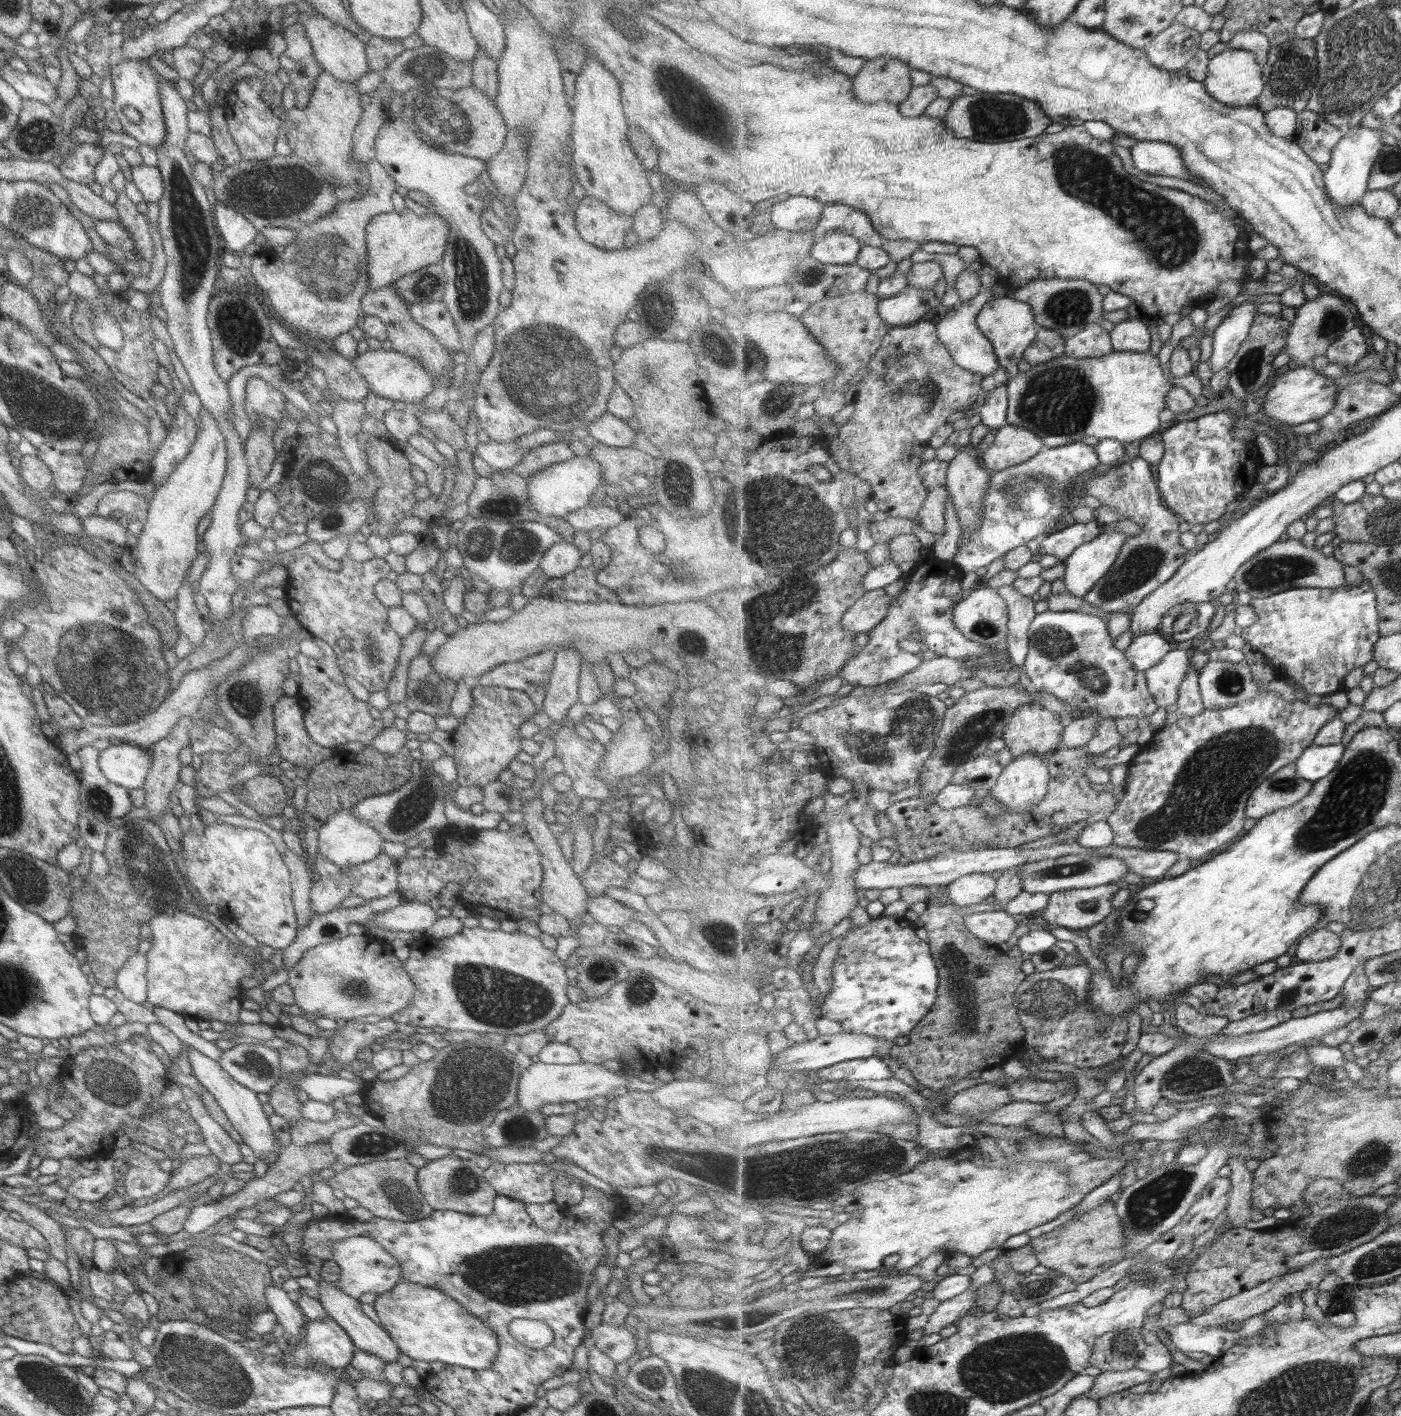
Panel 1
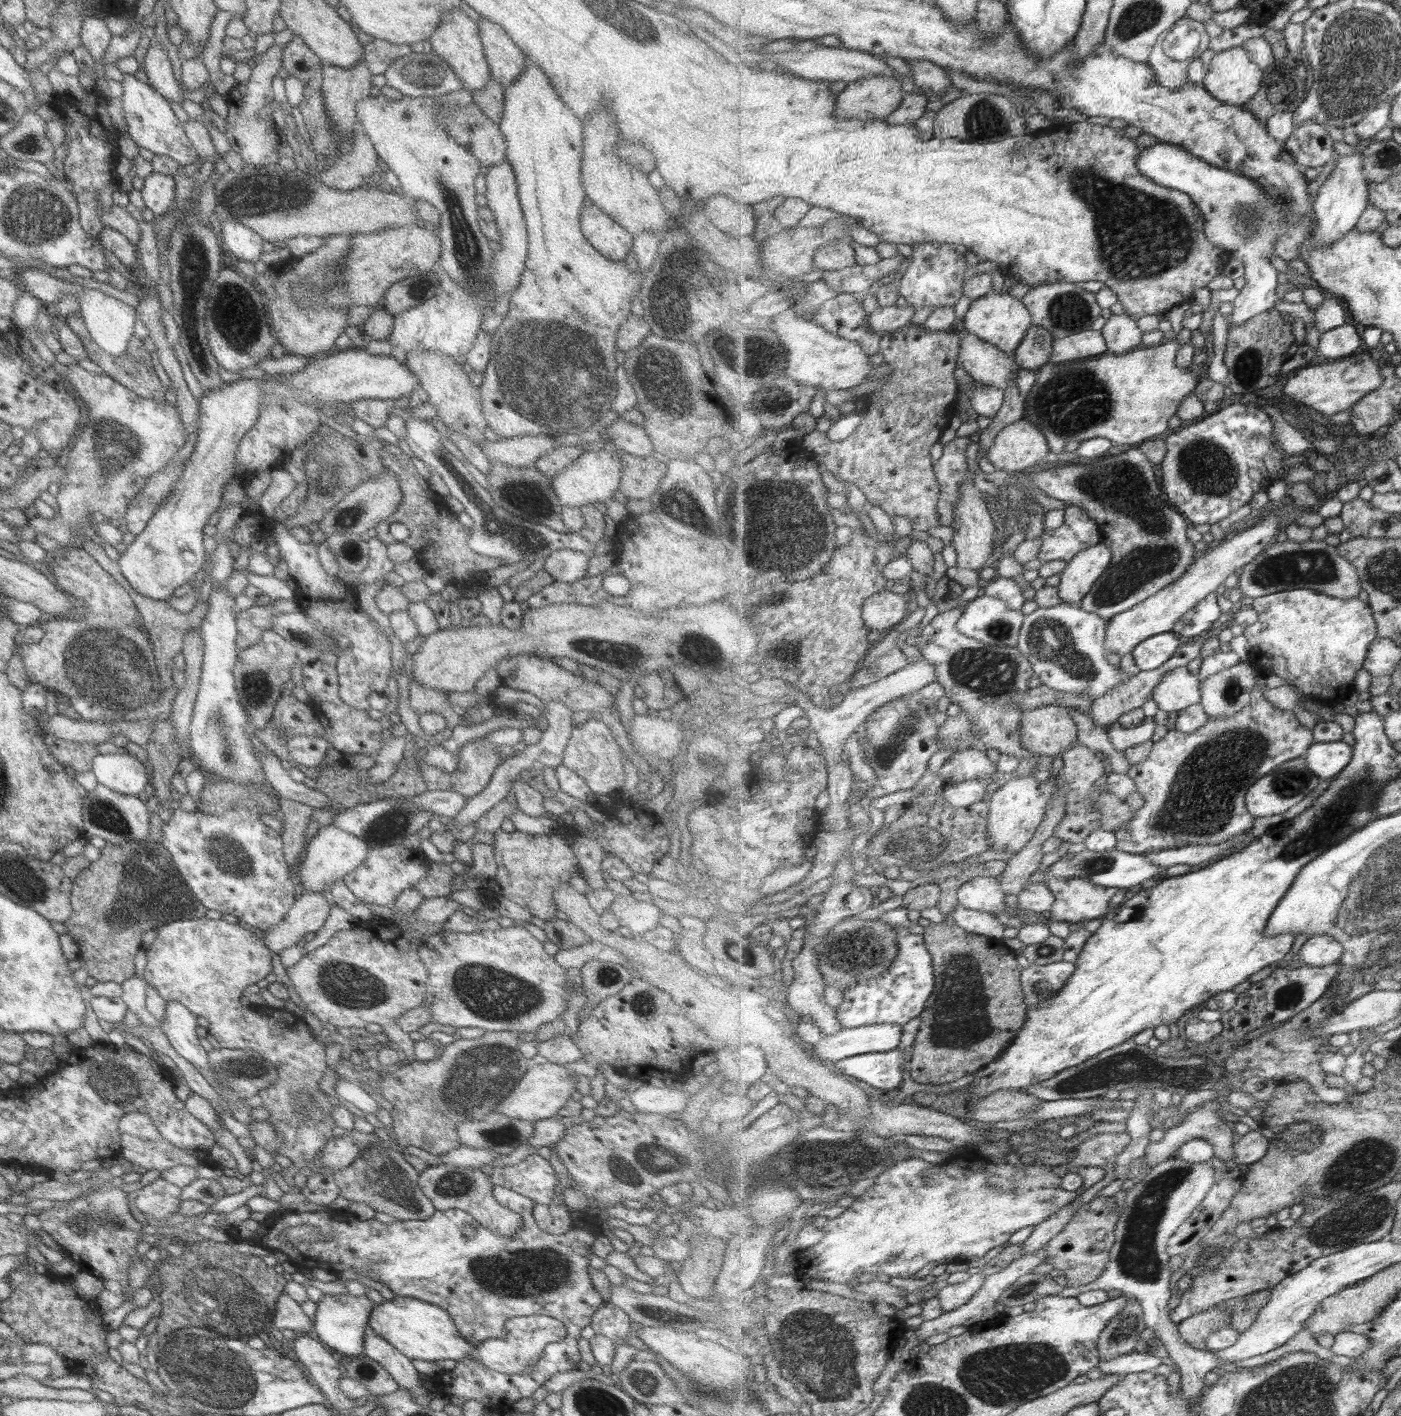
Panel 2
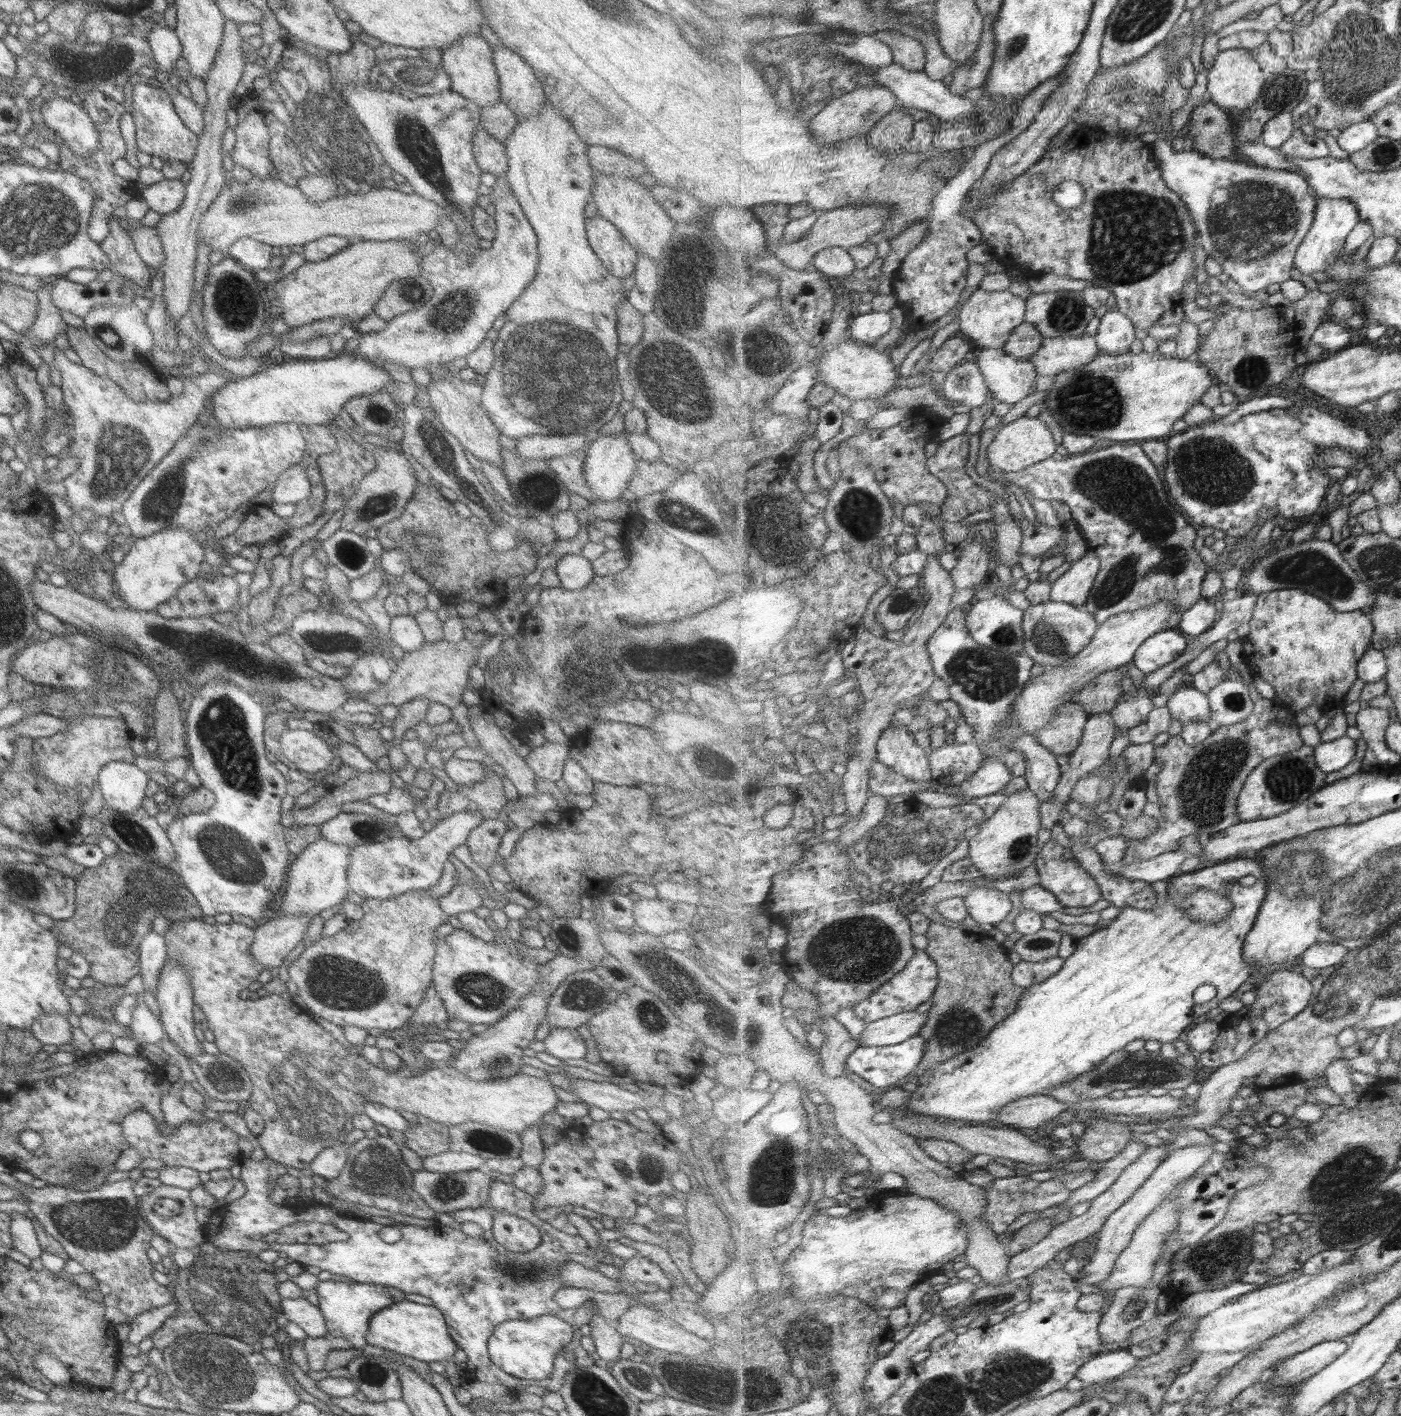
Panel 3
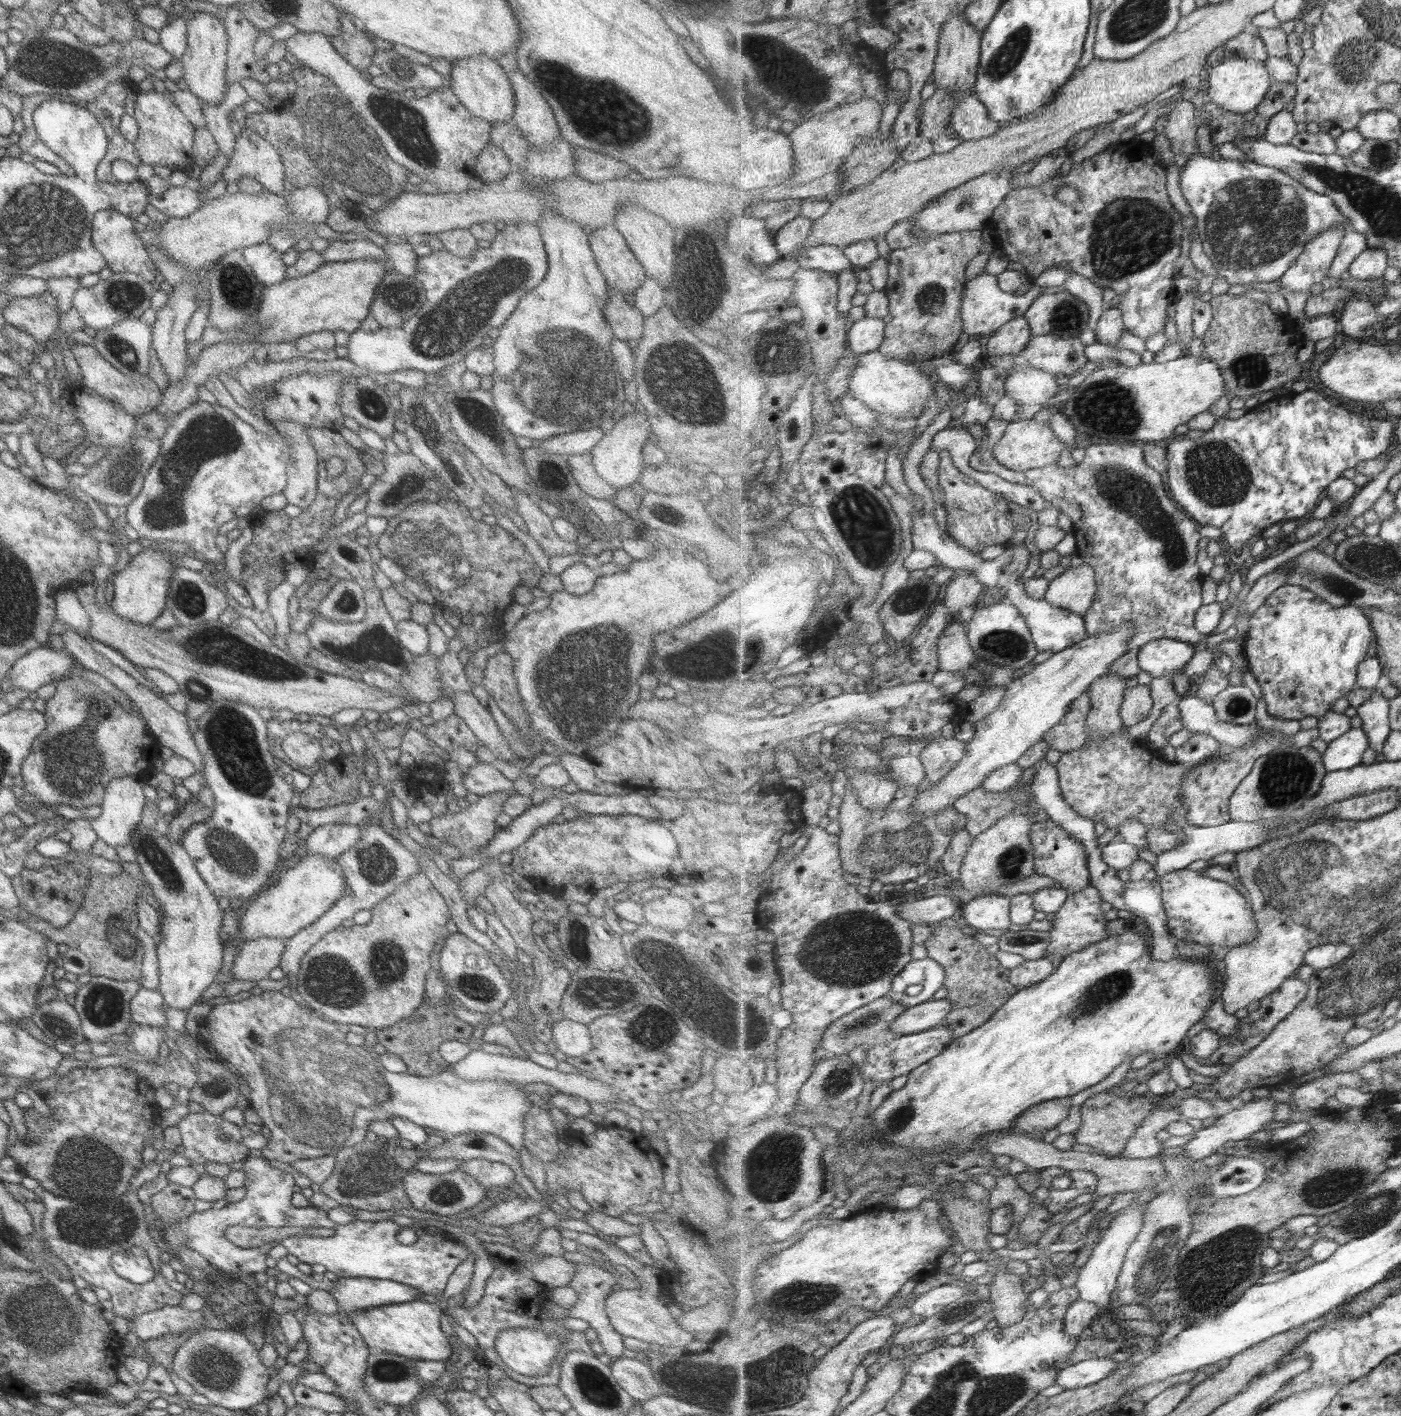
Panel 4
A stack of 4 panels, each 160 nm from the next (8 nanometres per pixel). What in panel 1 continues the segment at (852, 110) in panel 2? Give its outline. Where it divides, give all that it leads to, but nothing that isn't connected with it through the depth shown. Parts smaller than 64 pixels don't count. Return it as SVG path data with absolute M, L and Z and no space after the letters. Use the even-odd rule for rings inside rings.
M887 56L868 59L861 72L854 77L856 98L861 102L905 102L905 99L911 94L912 83L912 70L913 68L907 62L903 62L900 58L889 58Z

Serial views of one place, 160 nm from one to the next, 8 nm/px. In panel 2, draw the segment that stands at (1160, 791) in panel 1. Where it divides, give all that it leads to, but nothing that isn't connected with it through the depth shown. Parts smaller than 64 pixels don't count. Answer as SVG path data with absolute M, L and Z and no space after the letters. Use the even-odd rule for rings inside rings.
M1255 691L1252 694L1251 702L1241 712L1238 712L1229 718L1211 717L1210 721L1203 725L1203 728L1197 729L1197 732L1187 734L1181 732L1177 728L1167 731L1167 734L1160 741L1155 743L1151 754L1141 762L1141 764L1132 766L1128 772L1128 775L1136 780L1145 803L1143 807L1135 810L1136 814L1134 814L1134 817L1127 824L1124 824L1124 826L1120 826L1115 830L1118 838L1116 850L1129 854L1149 855L1149 853L1161 853L1163 850L1183 848L1189 845L1216 845L1217 843L1235 838L1240 834L1245 834L1245 831L1253 828L1253 820L1255 820L1255 817L1248 811L1248 806L1246 805L1246 794L1251 786L1255 784L1256 780L1260 780L1260 778L1263 778L1266 774L1271 773L1272 770L1283 765L1284 762L1292 761L1299 757L1305 757L1309 747L1315 742L1314 731L1302 727L1301 722L1297 720L1297 716L1295 716L1293 711L1287 711L1280 707L1276 707L1265 695L1261 695L1261 692L1259 691Z

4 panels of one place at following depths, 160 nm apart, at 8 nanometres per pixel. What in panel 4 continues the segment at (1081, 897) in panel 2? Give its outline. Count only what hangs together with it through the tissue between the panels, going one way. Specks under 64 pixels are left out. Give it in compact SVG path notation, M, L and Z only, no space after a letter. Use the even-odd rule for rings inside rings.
M1048 819L1045 822L1036 822L1032 826L1032 845L1035 848L1035 867L1036 873L1047 875L1053 878L1057 885L1055 888L1063 889L1068 895L1079 894L1081 890L1087 890L1092 885L1092 875L1088 868L1088 854L1086 846L1072 834L1069 834L1065 827L1059 826L1055 821Z

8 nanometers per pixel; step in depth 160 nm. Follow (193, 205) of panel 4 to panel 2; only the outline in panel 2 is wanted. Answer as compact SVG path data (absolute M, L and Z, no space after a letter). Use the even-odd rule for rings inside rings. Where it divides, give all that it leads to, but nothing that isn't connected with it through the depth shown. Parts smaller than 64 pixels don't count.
M151 172L143 178L143 185L139 194L143 204L156 215L163 215L172 205L175 184L173 177Z

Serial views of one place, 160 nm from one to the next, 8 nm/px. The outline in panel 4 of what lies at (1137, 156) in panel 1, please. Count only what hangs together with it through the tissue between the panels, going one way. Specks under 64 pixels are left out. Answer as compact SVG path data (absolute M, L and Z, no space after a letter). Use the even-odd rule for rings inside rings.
M1198 153L1183 166L1180 189L1197 218L1204 252L1213 262L1218 275L1228 278L1235 290L1253 282L1277 282L1305 252L1309 242L1322 232L1338 224L1347 224L1347 229L1352 228L1349 217L1341 212L1331 197L1309 189L1283 170L1249 159L1213 160L1213 157Z

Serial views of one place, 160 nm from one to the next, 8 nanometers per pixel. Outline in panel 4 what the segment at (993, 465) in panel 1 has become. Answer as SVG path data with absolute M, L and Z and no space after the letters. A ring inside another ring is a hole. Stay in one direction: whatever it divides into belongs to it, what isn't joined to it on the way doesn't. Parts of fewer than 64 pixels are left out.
M1031 419L1010 423L1002 438L994 446L992 456L1011 470L1025 472L1056 464L1061 458L1061 452L1068 449L1069 446L1065 446L1065 442L1061 442L1061 439L1057 438L1056 432L1052 430L1049 422L1042 423Z

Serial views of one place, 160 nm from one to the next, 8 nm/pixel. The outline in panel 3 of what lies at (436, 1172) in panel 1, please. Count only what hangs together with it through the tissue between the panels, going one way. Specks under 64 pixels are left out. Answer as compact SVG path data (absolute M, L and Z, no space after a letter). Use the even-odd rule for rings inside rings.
M421 1169L412 1174L410 1187L433 1212L449 1214L449 1212L465 1210L465 1208L486 1207L490 1179L477 1169L449 1174L427 1172ZM492 1212L491 1232L495 1242L513 1253L525 1253L533 1250L540 1241L541 1233L523 1218L515 1214Z

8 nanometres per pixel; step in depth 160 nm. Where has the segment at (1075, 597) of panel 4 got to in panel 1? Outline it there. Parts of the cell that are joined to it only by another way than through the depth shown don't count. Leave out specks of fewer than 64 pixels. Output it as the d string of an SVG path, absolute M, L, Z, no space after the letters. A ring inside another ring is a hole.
M1107 531L1101 533L1099 538L1081 545L1065 560L1066 573L1063 580L1066 590L1078 597L1089 594L1112 569L1128 538L1121 532Z

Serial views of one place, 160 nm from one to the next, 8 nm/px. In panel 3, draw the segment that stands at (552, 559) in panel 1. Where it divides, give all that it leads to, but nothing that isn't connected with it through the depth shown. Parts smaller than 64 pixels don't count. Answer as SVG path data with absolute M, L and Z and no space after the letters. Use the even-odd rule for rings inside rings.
M580 554L562 556L553 570L556 572L559 587L565 590L581 590L590 583L594 575L590 562Z

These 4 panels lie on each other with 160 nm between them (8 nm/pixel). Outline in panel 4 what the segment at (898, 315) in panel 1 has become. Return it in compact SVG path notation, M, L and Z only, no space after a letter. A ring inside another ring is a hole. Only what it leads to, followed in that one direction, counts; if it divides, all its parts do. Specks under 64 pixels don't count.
M865 316L850 323L848 344L851 354L865 354L879 351L884 344L887 323L875 316Z

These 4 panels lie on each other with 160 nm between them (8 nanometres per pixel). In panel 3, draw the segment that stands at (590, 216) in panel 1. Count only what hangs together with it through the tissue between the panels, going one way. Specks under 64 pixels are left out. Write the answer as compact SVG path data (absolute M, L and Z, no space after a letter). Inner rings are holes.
M603 217L585 219L586 239L599 262L615 278L632 276L637 254L619 231Z

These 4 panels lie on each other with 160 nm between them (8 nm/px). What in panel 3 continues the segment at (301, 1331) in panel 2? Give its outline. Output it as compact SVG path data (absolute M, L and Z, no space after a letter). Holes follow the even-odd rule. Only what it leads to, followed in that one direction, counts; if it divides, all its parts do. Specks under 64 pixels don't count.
M305 1298L281 1299L280 1310L289 1322L296 1324L306 1337L325 1337L325 1319L318 1306L311 1305Z

